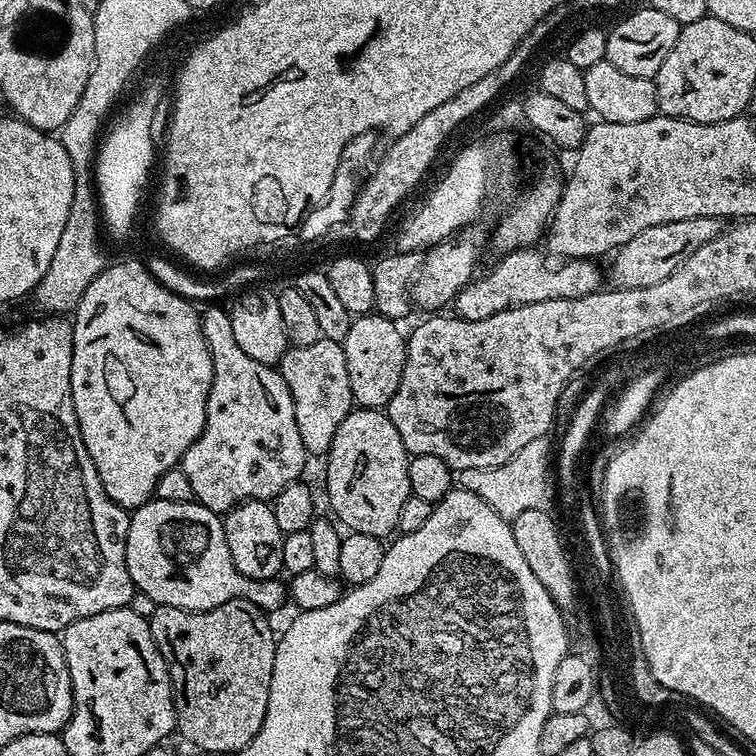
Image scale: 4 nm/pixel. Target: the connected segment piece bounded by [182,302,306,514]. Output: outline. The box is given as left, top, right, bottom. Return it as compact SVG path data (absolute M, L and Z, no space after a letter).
M216 302L209 303L205 307L208 309L200 312L202 334L210 350L214 378L206 402L206 426L190 450L186 450L182 467L186 478L190 478L195 503L206 506L211 512L223 514L244 500L275 500L279 492L286 490L286 486L297 483L303 477L300 475L304 472L306 453L298 435L298 422L294 422L294 402L286 382L273 365L254 362L250 354L242 351L242 346L238 346L234 338L231 311L218 305Z

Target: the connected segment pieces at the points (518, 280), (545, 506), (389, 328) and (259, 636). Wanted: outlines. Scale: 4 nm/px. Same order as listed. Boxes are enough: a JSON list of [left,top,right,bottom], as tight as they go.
[[454,250,601,320],[458,436,554,522],[344,314,406,409],[148,598,278,754]]

